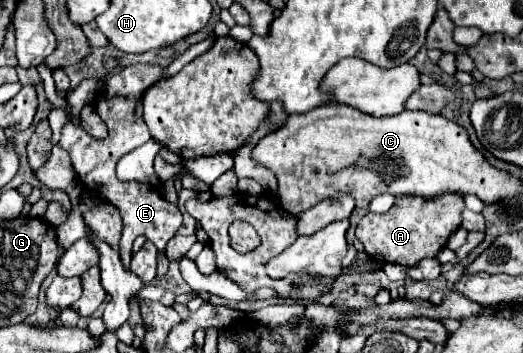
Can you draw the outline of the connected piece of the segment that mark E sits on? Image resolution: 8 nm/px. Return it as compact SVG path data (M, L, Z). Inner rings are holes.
M148 62L148 64L124 66L120 70L120 74L104 76L106 90L96 96L94 106L96 106L96 112L100 114L100 118L108 126L106 138L94 140L93 137L89 137L86 131L71 121L68 121L61 130L60 146L64 150L68 150L68 154L72 158L72 166L74 166L78 178L82 180L82 184L86 188L96 190L96 194L100 194L102 198L112 202L120 210L120 214L124 214L122 216L124 230L122 230L122 238L120 238L120 258L128 270L132 257L132 242L136 236L144 234L148 240L152 240L156 244L156 248L164 256L168 240L182 226L180 210L176 206L168 204L156 188L152 188L148 184L140 184L140 182L120 182L114 176L114 168L116 168L118 160L124 154L136 150L138 146L142 146L150 140L150 132L142 118L142 96L154 82L158 82L164 76L164 70L166 70L166 66ZM126 230L132 234L126 234Z

